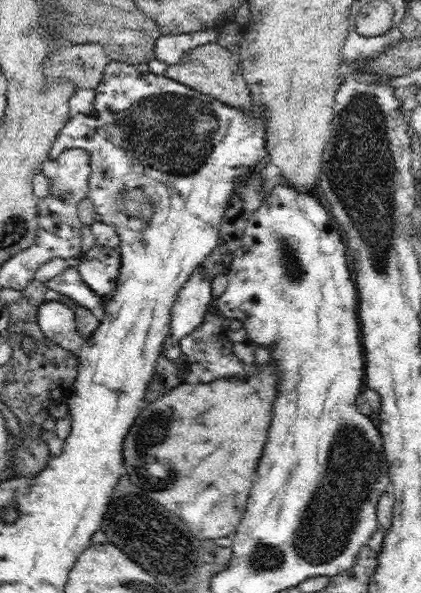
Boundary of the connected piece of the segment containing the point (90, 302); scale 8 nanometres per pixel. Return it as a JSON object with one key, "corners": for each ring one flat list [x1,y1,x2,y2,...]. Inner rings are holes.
{"corners":[[68,267,65,271,45,282,47,288,61,292,72,298,77,304,95,313,99,320,103,318,105,298,96,295,81,278,77,267]]}

